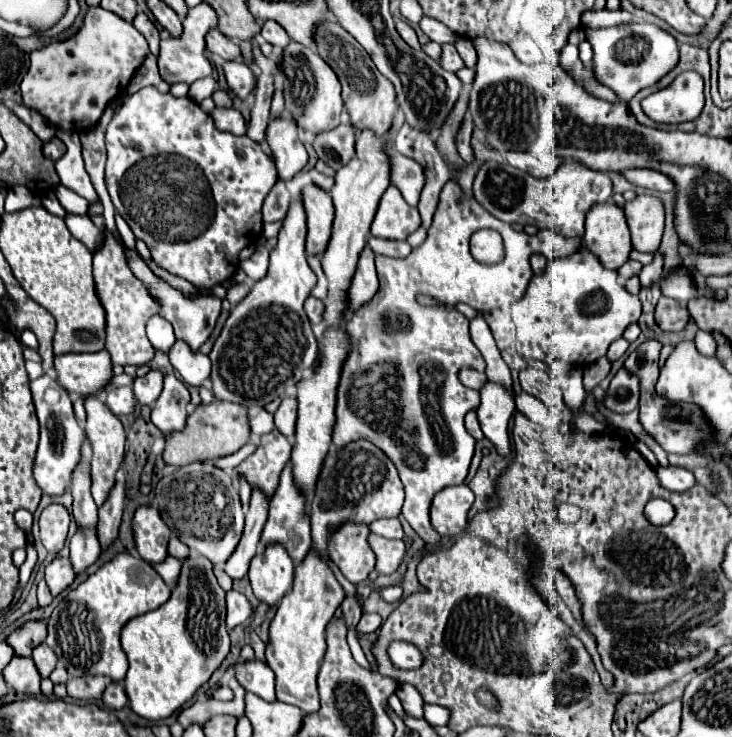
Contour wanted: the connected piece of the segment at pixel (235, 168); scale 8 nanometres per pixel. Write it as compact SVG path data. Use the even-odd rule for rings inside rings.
M146 86L146 88L138 90L136 94L128 96L126 102L122 104L122 108L114 114L112 122L106 128L106 148L108 148L108 162L106 162L106 188L108 188L108 194L110 194L110 198L112 198L114 206L116 206L116 212L128 222L134 236L138 240L146 242L146 246L152 252L154 262L158 266L166 268L168 272L172 272L176 276L182 276L182 278L186 278L192 284L202 286L202 288L212 288L212 286L222 284L224 280L232 278L234 272L238 270L238 252L244 246L254 244L262 236L262 202L264 202L266 194L270 192L270 188L276 184L274 162L264 152L262 144L250 140L248 136L234 136L230 132L218 130L214 120L210 118L210 114L202 112L200 106L194 100L190 100L190 98L174 98L172 94L160 94L160 92L156 92L156 88Z

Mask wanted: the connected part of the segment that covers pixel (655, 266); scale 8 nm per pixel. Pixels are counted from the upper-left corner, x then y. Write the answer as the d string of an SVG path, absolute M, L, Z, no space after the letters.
M656 252L654 262L648 264L648 266L644 266L642 272L640 272L640 284L642 284L642 288L648 288L648 286L656 284L658 278L660 278L660 274L662 274L662 258L660 258L660 254Z

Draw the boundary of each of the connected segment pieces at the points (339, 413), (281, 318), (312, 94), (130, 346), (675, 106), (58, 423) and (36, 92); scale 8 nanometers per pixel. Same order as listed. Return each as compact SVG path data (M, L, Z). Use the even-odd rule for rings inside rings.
M448 180L440 192L438 208L434 214L432 228L428 230L428 238L422 246L414 248L406 258L388 258L376 256L376 270L380 278L380 288L376 296L362 304L352 320L346 324L346 334L350 340L350 350L342 366L338 396L336 396L336 422L332 430L332 442L336 446L344 446L352 440L370 440L378 446L400 472L400 480L404 485L405 499L401 509L402 516L422 536L424 542L438 542L440 536L430 526L430 502L436 492L446 486L458 486L464 482L470 460L474 454L474 438L468 436L464 428L464 416L468 410L478 406L478 392L466 388L458 374L462 368L478 368L484 370L486 362L476 344L470 338L468 318L455 308L458 302L464 302L478 312L488 308L506 306L520 300L534 276L530 268L530 257L534 252L542 252L548 258L562 258L578 252L582 238L564 238L554 230L540 230L536 236L528 236L526 232L514 230L510 224L504 224L484 212L474 198L462 192L458 182ZM490 228L502 234L506 240L506 260L500 264L480 264L470 256L470 236L476 230ZM416 296L430 296L440 300L442 306L422 306Z
M294 200L278 234L278 244L270 252L266 278L258 280L250 294L230 312L220 336L210 352L212 390L220 400L242 400L242 406L262 406L286 394L312 370L318 358L318 342L304 312L304 300L316 284L304 254L306 212L302 200Z
M290 42L284 48L280 60L280 72L284 76L284 102L286 102L284 106L286 110L290 110L300 130L306 130L310 134L320 134L334 130L340 124L340 112L342 112L340 82L334 70L312 48Z
M106 230L102 246L94 252L94 282L96 294L106 310L106 344L104 350L112 356L114 366L144 366L154 358L154 348L146 336L146 322L160 312L158 300L150 294L148 286L134 276L128 266L126 248L110 230Z
M682 72L662 90L646 96L642 100L642 110L654 122L678 124L694 120L704 108L704 82L696 72Z
M40 376L34 382L30 382L32 396L34 396L34 406L36 414L40 420L40 444L38 444L38 454L36 454L36 464L34 464L34 476L36 482L42 488L42 494L52 494L60 496L68 488L70 474L74 466L80 460L80 446L84 442L84 432L76 422L74 410L72 410L72 400L60 384L50 378L50 376Z
M88 8L84 24L76 34L72 34L66 40L46 44L44 48L34 50L30 54L30 68L28 68L28 72L26 72L26 76L20 84L22 102L28 108L40 112L56 128L74 130L74 132L88 130L88 128L98 124L98 120L104 114L106 106L118 94L126 92L126 86L128 86L130 78L140 68L140 64L144 62L148 52L150 50L148 50L148 44L146 44L144 36L132 24L120 20L116 14L112 14L104 8Z

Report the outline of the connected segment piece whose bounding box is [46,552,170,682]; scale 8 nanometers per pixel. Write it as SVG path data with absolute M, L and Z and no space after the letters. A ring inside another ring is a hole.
M120 552L74 590L66 592L58 608L54 608L48 618L46 644L56 652L70 676L92 672L118 682L128 670L128 660L120 644L122 626L134 616L156 610L168 600L168 596L170 588L146 560Z

